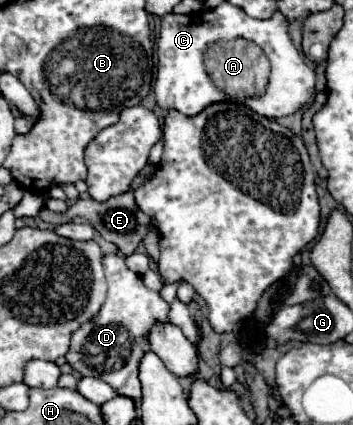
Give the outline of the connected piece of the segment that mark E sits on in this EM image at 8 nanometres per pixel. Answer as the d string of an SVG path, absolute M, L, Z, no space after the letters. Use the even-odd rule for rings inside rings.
M129 189L127 193L121 193L121 195L115 195L115 197L109 197L109 201L93 201L93 199L77 199L67 211L63 213L55 213L55 211L49 211L49 209L41 209L39 217L43 221L49 221L53 225L61 225L61 223L67 223L75 217L83 217L87 219L107 241L115 243L119 247L119 251L123 255L131 255L135 253L135 249L139 247L139 243L143 241L143 237L147 235L147 231L151 229L151 219L137 207L135 203L135 197L133 197L133 189Z

